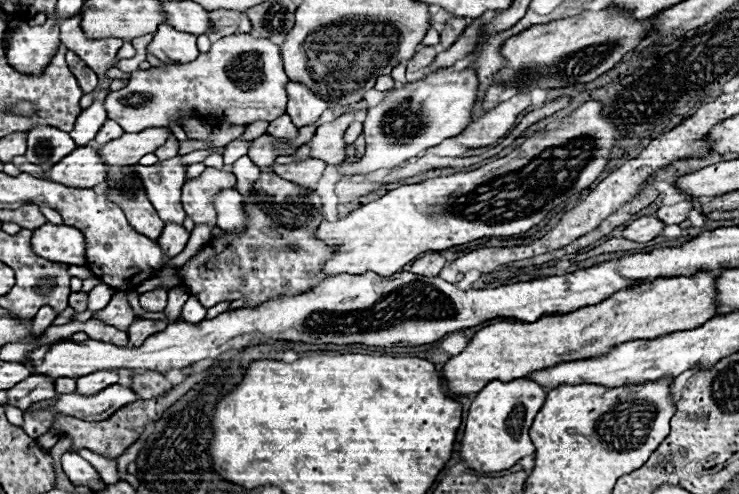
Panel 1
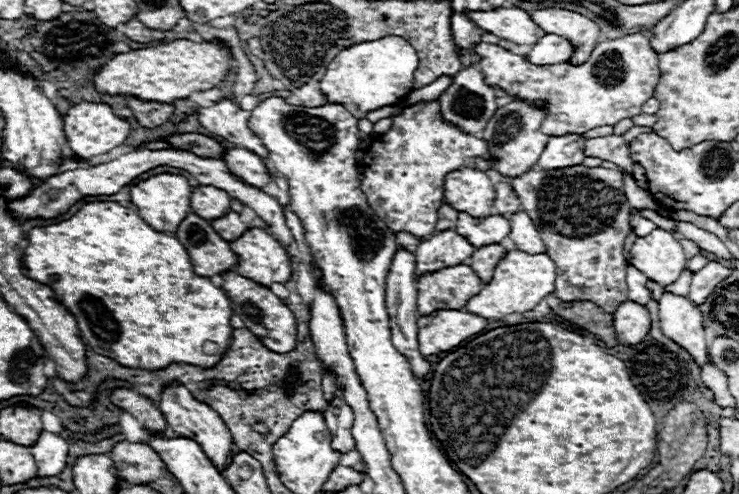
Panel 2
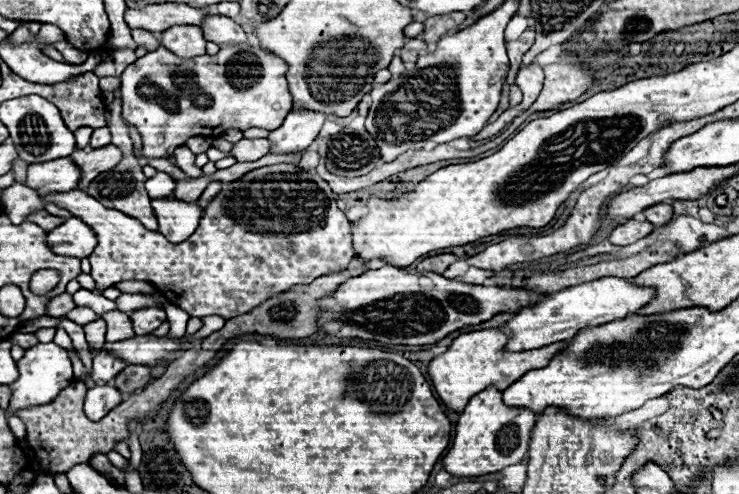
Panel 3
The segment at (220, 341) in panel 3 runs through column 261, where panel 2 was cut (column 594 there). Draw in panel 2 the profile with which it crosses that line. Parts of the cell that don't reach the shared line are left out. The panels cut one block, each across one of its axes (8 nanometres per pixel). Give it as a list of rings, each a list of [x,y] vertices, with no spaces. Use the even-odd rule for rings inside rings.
[[[554,294],[546,296],[546,302],[554,314],[596,334],[608,348],[618,344],[614,328],[612,328],[612,314],[602,312],[596,304],[592,304],[592,302],[562,302]]]

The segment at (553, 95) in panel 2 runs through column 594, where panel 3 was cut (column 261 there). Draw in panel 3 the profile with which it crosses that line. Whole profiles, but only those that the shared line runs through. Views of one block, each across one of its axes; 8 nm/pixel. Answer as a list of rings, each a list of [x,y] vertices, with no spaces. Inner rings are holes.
[[[222,44],[218,54],[204,54],[192,60],[184,60],[160,46],[158,50],[138,58],[122,72],[122,118],[138,130],[142,138],[140,152],[144,158],[168,158],[190,136],[220,136],[230,128],[248,130],[256,126],[276,130],[284,122],[284,116],[292,110],[286,72],[288,64],[260,46]]]

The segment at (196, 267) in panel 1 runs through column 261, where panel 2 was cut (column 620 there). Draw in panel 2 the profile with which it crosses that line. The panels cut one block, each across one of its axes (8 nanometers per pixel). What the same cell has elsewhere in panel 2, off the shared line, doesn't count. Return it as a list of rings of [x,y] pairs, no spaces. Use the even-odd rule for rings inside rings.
[[[582,164],[558,170],[532,168],[518,178],[512,178],[510,184],[518,192],[524,212],[534,220],[538,232],[542,234],[546,254],[550,256],[550,260],[554,260],[558,268],[554,296],[558,296],[560,300],[590,300],[610,314],[614,312],[614,308],[618,308],[618,304],[622,304],[622,300],[628,300],[628,260],[624,258],[624,238],[630,232],[630,204],[624,196],[624,182],[618,170],[586,168]]]

